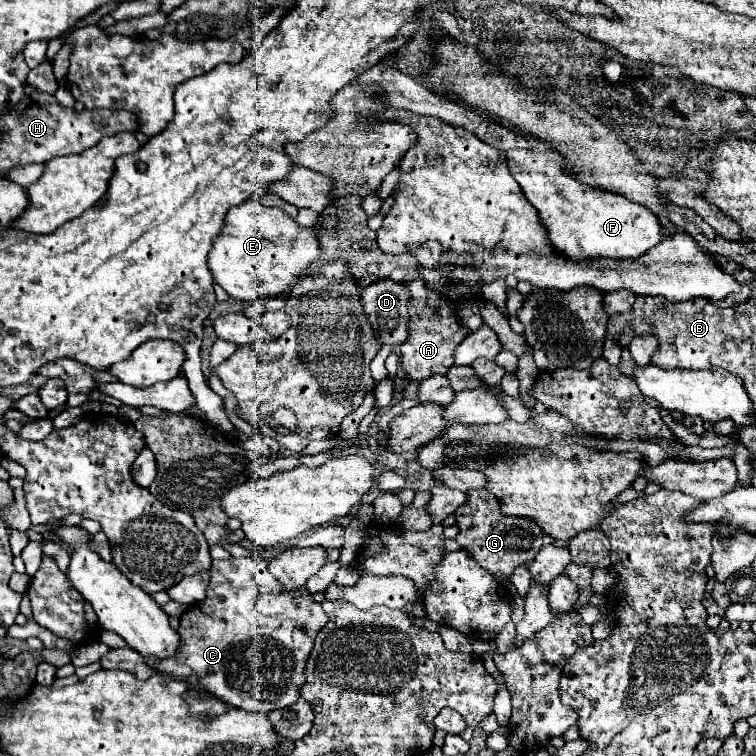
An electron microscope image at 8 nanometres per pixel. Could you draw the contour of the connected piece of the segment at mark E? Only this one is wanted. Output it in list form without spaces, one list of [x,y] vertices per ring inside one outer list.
[[[246,200],[230,208],[222,232],[214,238],[208,268],[214,284],[220,284],[236,300],[264,300],[284,292],[300,272],[322,254],[314,230],[300,228],[284,210],[266,208]]]

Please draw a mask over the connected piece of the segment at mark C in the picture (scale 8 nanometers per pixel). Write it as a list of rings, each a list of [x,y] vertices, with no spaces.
[[[230,558],[230,560],[214,560],[210,568],[210,582],[206,588],[206,598],[192,604],[182,616],[178,634],[182,636],[182,650],[170,662],[158,662],[160,666],[152,666],[150,658],[146,664],[154,672],[174,672],[176,676],[184,676],[184,664],[192,668],[206,690],[214,696],[222,698],[230,706],[244,708],[248,712],[268,714],[278,708],[288,708],[298,702],[300,688],[306,682],[306,660],[314,646],[314,638],[318,630],[328,622],[322,606],[312,598],[306,586],[300,590],[284,590],[284,586],[268,572],[268,566],[262,558]]]

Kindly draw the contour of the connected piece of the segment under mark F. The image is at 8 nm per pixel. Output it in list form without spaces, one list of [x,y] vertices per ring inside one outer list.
[[[510,150],[506,156],[510,174],[520,184],[528,202],[538,210],[540,222],[548,234],[548,244],[556,254],[570,260],[624,260],[642,256],[662,240],[658,216],[628,198],[588,188],[576,182],[576,178],[570,178],[570,174],[562,174],[562,166],[558,166],[562,156],[550,154],[550,150]]]

